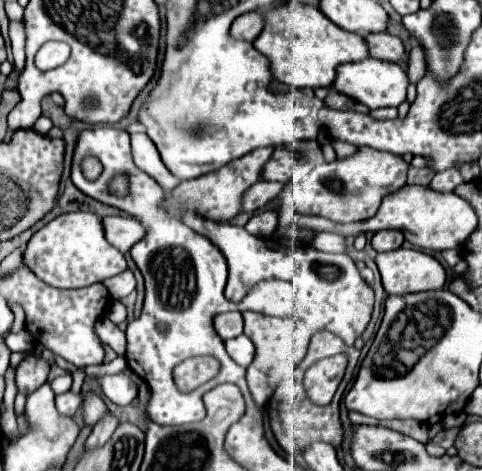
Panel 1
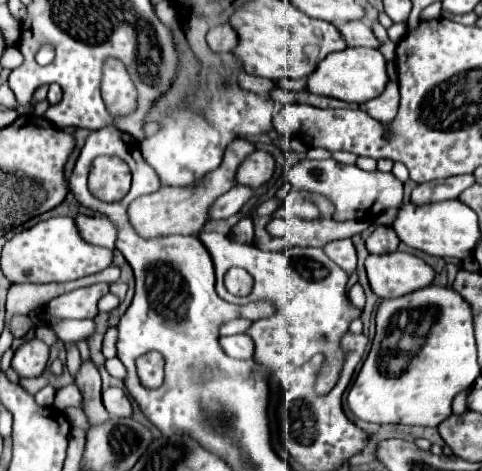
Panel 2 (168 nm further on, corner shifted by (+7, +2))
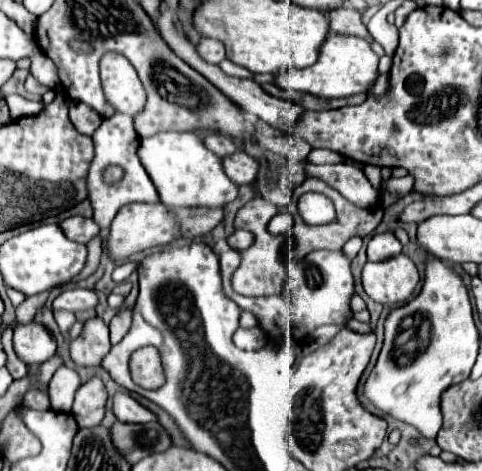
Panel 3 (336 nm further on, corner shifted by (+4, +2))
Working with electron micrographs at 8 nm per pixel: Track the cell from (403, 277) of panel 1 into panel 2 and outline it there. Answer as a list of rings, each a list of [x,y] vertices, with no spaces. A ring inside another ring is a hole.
[[[370,254],[366,258],[366,276],[372,292],[378,298],[398,298],[428,286],[434,278],[434,270],[414,254]]]

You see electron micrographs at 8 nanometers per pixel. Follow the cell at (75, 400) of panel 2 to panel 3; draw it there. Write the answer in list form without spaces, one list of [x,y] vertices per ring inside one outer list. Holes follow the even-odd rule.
[[[93,376],[85,384],[81,384],[71,410],[79,428],[95,428],[105,416],[105,402],[107,390],[99,376]]]

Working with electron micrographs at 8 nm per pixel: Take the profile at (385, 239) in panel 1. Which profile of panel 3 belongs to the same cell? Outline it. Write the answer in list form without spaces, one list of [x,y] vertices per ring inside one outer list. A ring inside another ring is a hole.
[[[383,232],[383,234],[375,234],[369,244],[367,244],[367,256],[371,262],[381,262],[387,258],[393,258],[397,254],[401,254],[401,242],[395,238],[393,232]]]

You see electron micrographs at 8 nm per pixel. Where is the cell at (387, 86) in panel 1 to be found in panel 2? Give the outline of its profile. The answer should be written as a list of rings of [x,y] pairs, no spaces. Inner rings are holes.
[[[344,48],[340,52],[332,52],[318,64],[318,68],[310,76],[306,76],[308,92],[354,104],[362,104],[370,98],[376,98],[386,88],[386,84],[386,60],[376,48]]]

